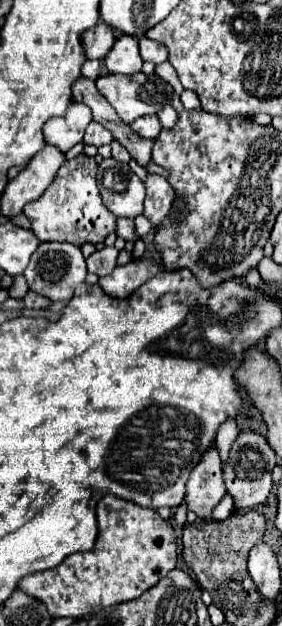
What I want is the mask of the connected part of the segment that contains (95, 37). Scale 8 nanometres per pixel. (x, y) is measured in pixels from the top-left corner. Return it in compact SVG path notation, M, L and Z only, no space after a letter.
M104 22L86 30L86 34L82 34L82 48L86 48L86 58L102 60L108 54L108 50L112 48L114 38L116 38L114 30L110 26L106 26Z

